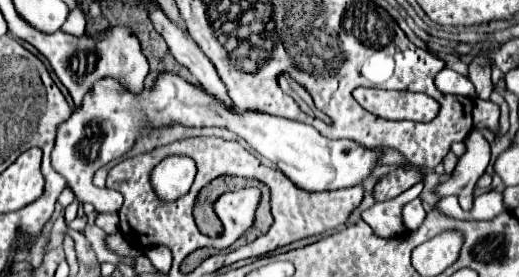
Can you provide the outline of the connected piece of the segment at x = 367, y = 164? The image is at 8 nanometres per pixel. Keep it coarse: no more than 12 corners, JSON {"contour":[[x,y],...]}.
{"contour":[[175,73],[99,79],[57,127],[53,169],[81,203],[151,129],[225,127],[305,191],[359,185],[377,151],[229,107]]}

